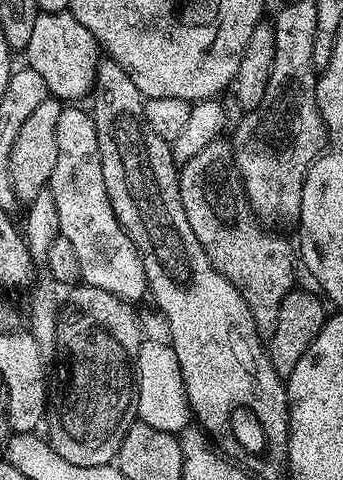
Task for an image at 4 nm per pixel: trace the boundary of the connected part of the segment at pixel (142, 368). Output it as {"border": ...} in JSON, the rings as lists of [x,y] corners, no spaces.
{"border":[[[142,340],[137,360],[135,362],[135,413],[147,427],[155,427],[155,431],[167,431],[180,434],[190,424],[189,400],[183,387],[183,375],[179,371],[179,359],[175,359],[175,351],[168,340],[149,341]]]}

